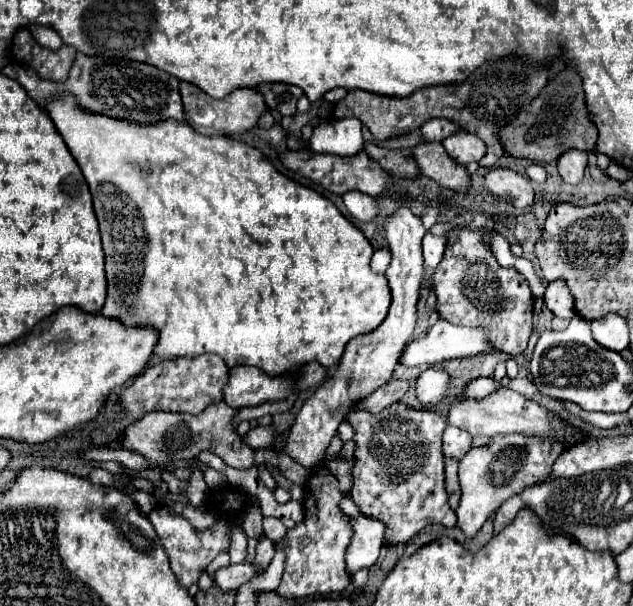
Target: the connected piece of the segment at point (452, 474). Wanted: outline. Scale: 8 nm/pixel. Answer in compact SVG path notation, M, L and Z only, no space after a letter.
M445 458L445 488L447 488L447 494L449 494L449 504L453 508L459 506L459 498L461 498L457 466L459 466L457 458Z

